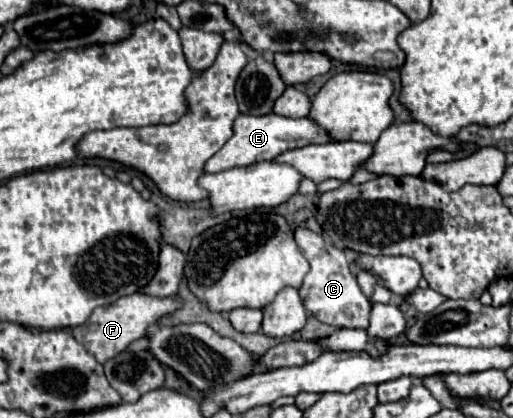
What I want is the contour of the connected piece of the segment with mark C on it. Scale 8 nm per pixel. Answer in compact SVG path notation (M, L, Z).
M296 229L294 237L296 237L296 243L298 243L302 255L310 263L310 271L304 277L304 283L300 287L304 307L322 323L328 323L328 325L334 325L334 327L366 329L372 303L360 291L356 277L352 275L352 271L348 267L344 251L328 245L318 233L314 233L310 229Z

